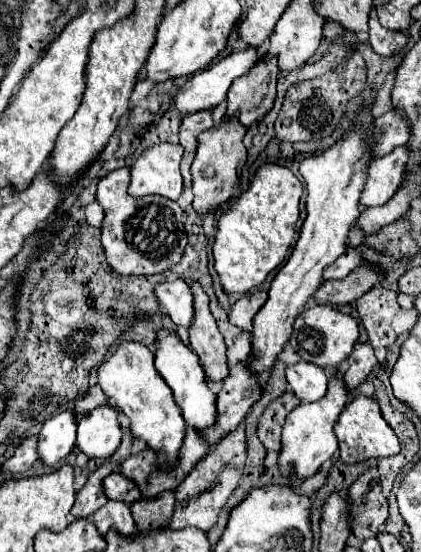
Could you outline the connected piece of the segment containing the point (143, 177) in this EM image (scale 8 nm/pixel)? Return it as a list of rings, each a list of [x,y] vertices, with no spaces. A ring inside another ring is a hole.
[[[156,144],[146,150],[130,168],[132,180],[128,192],[132,196],[158,194],[170,200],[178,200],[184,190],[184,178],[180,172],[184,148],[180,144]]]

